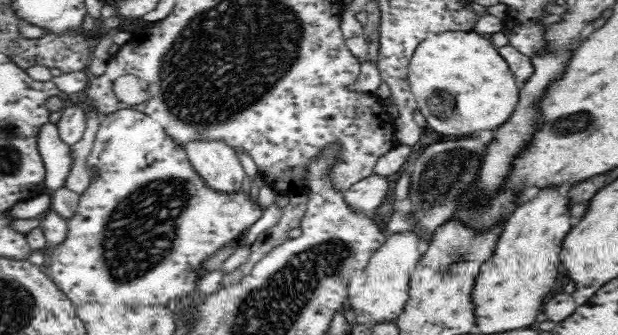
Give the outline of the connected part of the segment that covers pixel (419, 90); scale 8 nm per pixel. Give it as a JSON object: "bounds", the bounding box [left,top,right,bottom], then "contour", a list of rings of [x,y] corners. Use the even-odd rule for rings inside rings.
{"bounds":[408,31,520,137],"contour":[[[446,31],[419,43],[408,67],[408,83],[418,109],[427,117],[433,130],[442,136],[467,137],[473,131],[498,129],[513,114],[520,95],[517,80],[498,48],[490,42],[488,36],[474,31]]]}

